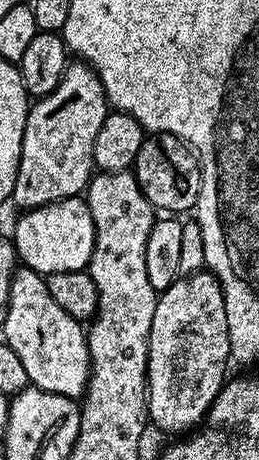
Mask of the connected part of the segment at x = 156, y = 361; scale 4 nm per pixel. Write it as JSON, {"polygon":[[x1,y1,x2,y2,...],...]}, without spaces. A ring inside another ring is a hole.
{"polygon":[[200,271,174,281,158,296,150,328,147,413,154,428,172,437,194,430,223,390,230,355,225,299,215,274]]}

